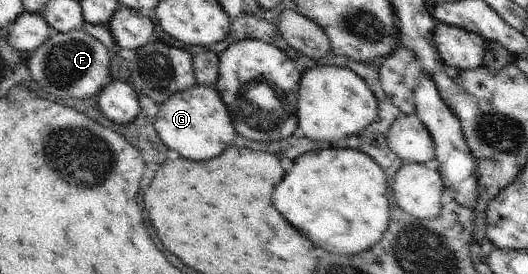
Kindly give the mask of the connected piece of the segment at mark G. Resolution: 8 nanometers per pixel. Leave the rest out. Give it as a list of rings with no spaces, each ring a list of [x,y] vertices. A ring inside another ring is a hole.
[[[197,84],[187,88],[187,90],[181,90],[181,92],[173,94],[160,105],[159,112],[157,112],[154,120],[154,126],[165,146],[168,146],[171,150],[176,150],[183,158],[189,158],[189,160],[209,160],[209,158],[215,158],[227,146],[232,146],[232,142],[237,136],[229,109],[221,100],[217,89],[213,86]]]

